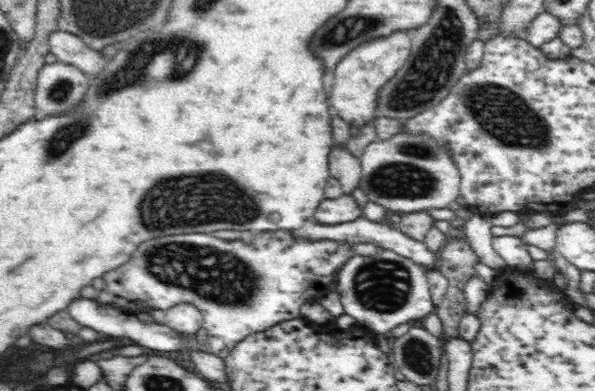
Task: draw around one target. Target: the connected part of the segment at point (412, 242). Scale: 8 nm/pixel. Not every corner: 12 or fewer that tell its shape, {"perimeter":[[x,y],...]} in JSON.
{"perimeter":[[367,217],[336,225],[312,218],[288,232],[308,240],[373,243],[428,271],[436,252]]}

